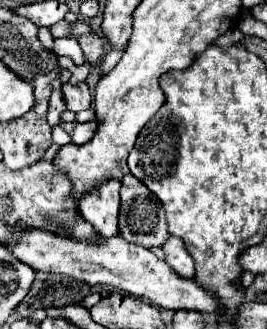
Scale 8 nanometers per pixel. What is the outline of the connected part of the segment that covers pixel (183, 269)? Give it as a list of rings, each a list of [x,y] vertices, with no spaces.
[[[170,235],[168,241],[162,245],[166,253],[166,263],[182,277],[194,277],[194,259],[188,255],[182,239]]]

